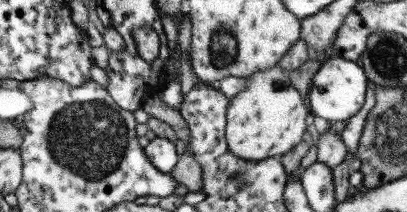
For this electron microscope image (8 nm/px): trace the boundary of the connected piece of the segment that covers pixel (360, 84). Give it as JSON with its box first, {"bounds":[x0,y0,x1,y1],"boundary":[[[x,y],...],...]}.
{"bounds":[306,58,366,123],"boundary":[[[325,58],[321,65],[314,69],[310,79],[310,89],[306,95],[307,108],[317,117],[323,117],[329,123],[343,121],[351,117],[362,105],[366,90],[366,77],[357,62],[340,58]]]}

